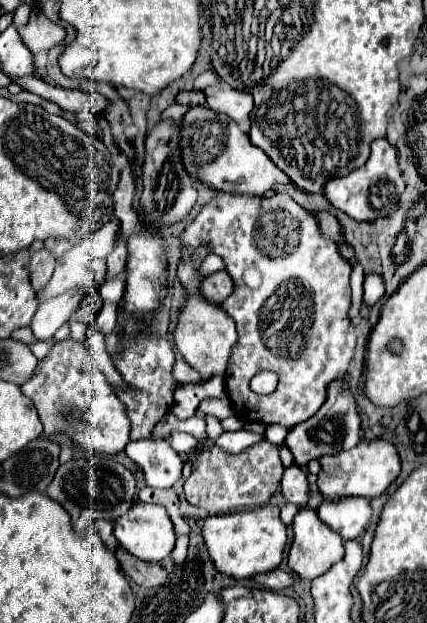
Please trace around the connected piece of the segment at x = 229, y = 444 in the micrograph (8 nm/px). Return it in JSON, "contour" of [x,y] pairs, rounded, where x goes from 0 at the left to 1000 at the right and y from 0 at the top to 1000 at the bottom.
{"contour":[[[562,689],[562,692],[529,692],[506,705],[506,714],[515,721],[525,721],[529,727],[562,727],[576,717],[600,714],[614,705],[614,698],[590,695],[581,689]]]}

